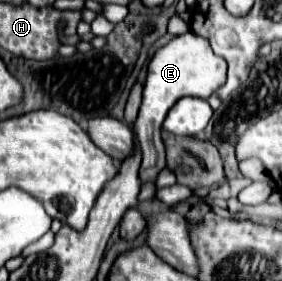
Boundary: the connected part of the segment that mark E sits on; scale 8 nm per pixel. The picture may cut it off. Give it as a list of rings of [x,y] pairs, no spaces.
[[[191,31],[171,39],[165,47],[161,47],[151,63],[149,63],[149,79],[145,81],[143,87],[143,103],[139,109],[139,117],[135,121],[135,133],[143,151],[143,163],[139,169],[141,181],[155,181],[157,173],[165,167],[165,147],[161,141],[161,123],[167,115],[167,111],[177,103],[181,97],[199,97],[199,99],[209,99],[215,89],[219,89],[225,81],[227,75],[227,63],[223,57],[215,55],[211,45],[207,41]]]

